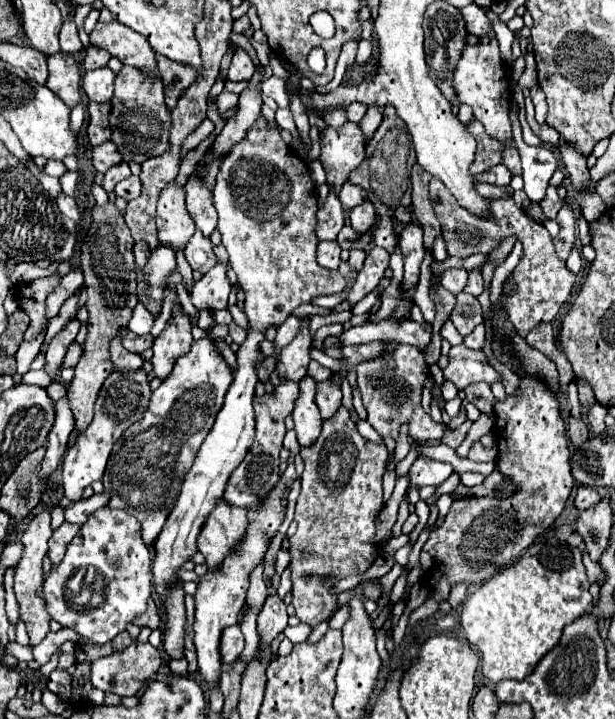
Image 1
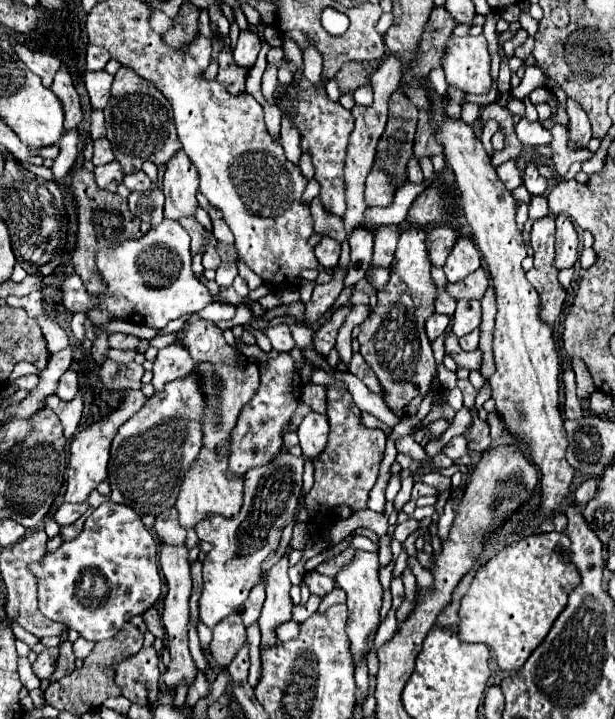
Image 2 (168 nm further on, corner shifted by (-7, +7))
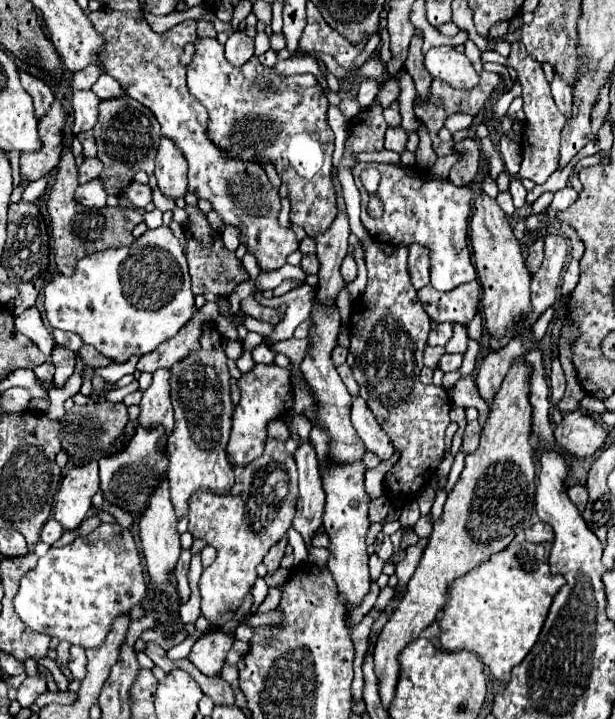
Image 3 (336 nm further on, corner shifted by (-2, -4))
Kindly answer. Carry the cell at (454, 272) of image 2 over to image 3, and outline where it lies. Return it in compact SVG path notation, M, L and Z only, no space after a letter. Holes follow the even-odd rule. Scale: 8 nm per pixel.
M358 163L352 169L356 187L362 195L362 225L368 229L370 237L378 243L392 245L412 245L420 243L430 251L430 283L438 291L452 291L462 283L476 279L476 269L468 251L468 221L472 213L472 187L456 187L448 179L428 179L428 173L420 167L404 169L402 163L372 163L382 179L378 187L378 197L384 203L384 215L380 219L372 219L366 211L368 193L360 183L360 171L368 167L368 163Z

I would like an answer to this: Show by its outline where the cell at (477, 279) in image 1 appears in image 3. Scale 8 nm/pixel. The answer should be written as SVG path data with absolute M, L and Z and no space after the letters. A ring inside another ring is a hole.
M468 281L448 293L440 293L432 285L426 285L418 291L418 299L434 323L468 325L480 303L480 285L478 281Z

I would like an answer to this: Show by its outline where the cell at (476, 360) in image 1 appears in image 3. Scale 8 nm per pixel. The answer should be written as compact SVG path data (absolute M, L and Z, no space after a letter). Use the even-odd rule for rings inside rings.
M426 345L426 349L424 349L424 365L430 367L430 369L436 369L438 361L440 361L440 357L444 353L446 353L444 347L430 347L430 345Z

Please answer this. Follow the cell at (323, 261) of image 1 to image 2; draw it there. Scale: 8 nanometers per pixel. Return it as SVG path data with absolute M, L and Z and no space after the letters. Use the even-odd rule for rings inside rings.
M325 236L317 246L315 246L315 256L323 268L335 268L339 262L341 254L341 244L329 236Z

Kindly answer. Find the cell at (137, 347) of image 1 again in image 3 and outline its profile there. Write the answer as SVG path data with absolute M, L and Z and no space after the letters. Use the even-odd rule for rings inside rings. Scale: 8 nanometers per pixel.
M82 345L78 349L78 357L88 367L106 367L106 365L110 365L110 361L104 355L100 355L94 347L88 347L88 345Z

